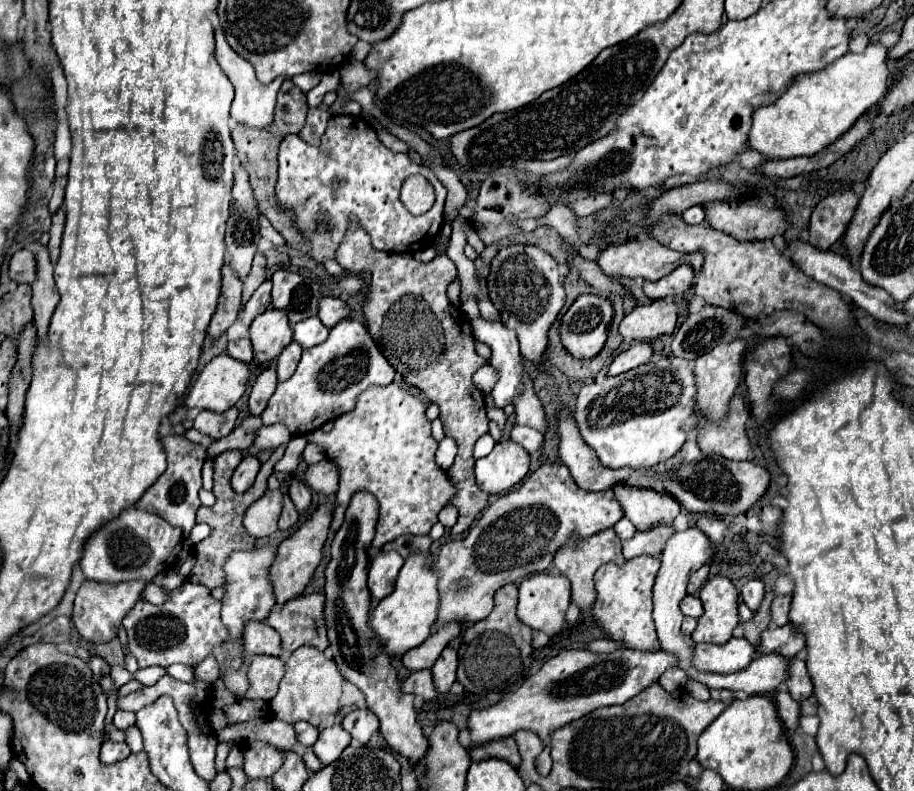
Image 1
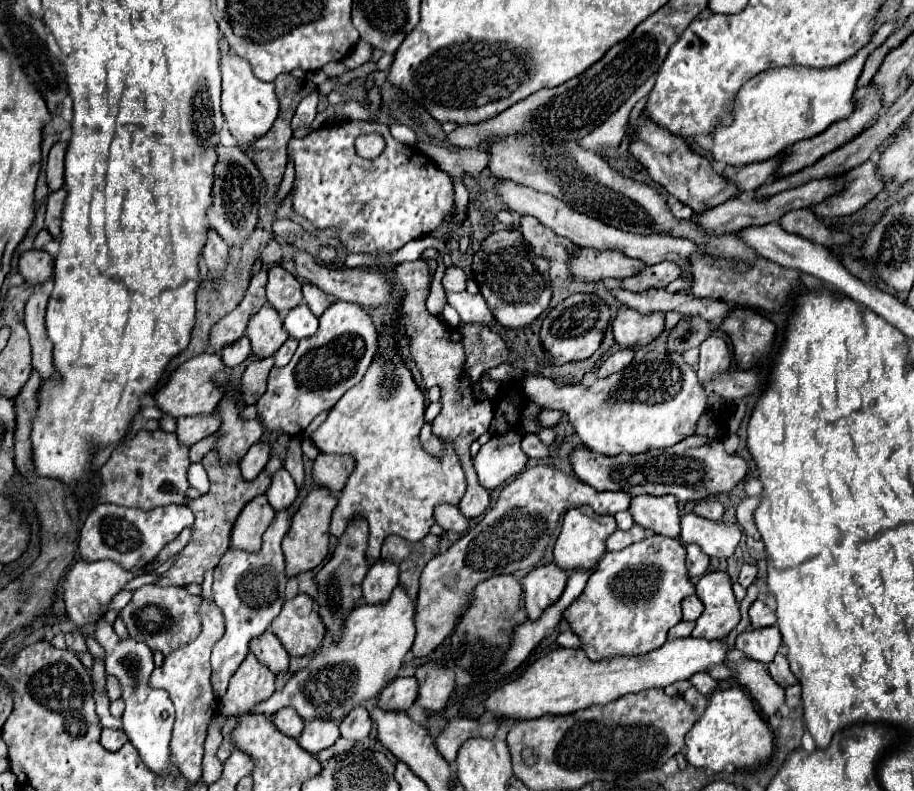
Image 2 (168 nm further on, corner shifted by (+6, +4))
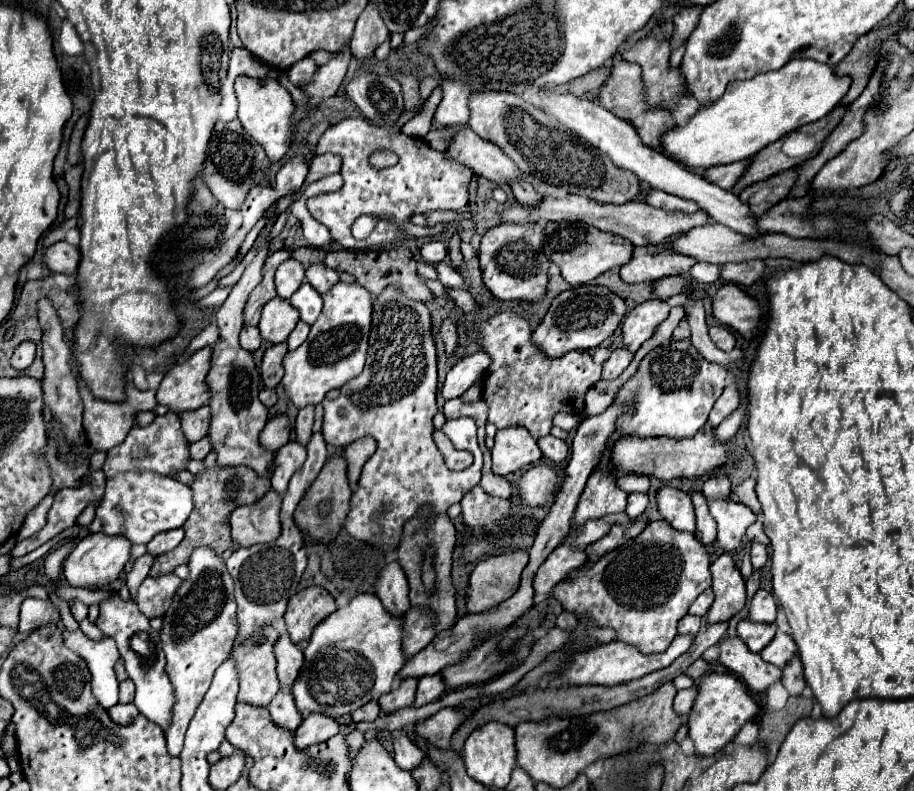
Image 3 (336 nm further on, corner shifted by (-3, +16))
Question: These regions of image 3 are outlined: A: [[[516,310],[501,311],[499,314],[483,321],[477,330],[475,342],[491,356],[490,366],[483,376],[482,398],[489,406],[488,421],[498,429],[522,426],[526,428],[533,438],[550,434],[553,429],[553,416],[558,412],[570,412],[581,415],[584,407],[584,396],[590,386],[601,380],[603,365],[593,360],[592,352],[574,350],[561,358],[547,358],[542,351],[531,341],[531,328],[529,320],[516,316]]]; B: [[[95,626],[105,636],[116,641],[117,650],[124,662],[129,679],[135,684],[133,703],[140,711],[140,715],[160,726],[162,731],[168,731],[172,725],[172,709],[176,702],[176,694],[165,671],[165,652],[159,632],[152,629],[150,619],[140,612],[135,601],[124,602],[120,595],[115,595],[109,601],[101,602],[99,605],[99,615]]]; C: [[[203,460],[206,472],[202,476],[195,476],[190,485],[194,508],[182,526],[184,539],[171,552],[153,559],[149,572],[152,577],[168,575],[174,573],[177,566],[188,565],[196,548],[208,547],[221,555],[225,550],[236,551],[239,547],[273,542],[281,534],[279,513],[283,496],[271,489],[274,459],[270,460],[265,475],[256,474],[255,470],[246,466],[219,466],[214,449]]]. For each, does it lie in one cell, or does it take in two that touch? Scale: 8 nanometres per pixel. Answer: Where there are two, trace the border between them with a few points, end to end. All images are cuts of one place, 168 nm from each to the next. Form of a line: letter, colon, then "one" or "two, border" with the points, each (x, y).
A: one
B: one
C: two, border (271, 489), (268, 489), (252, 503), (238, 505), (229, 514), (230, 535), (239, 546)

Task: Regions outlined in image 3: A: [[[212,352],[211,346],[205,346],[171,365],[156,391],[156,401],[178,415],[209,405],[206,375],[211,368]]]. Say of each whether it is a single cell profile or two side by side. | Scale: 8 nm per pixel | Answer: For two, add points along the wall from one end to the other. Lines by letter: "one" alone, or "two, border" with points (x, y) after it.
A: one

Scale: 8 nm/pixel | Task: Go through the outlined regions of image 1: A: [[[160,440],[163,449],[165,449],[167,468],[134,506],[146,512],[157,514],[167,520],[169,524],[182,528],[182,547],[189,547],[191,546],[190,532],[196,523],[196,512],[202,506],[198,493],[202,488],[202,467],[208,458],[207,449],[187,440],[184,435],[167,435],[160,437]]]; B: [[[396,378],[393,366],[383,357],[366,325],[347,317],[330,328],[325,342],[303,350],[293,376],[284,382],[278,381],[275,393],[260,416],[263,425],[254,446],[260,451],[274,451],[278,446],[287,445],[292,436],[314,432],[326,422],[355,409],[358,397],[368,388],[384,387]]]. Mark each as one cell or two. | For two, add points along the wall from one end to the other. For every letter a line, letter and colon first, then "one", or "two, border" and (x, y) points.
A: one
B: two, border (263, 425), (280, 422), (292, 435)

